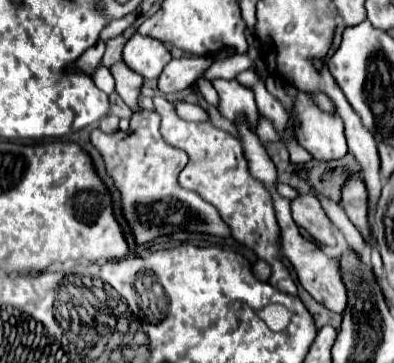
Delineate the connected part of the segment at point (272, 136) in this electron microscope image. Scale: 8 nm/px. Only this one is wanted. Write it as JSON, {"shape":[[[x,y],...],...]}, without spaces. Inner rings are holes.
{"shape":[[[265,117],[259,119],[259,125],[257,125],[257,135],[263,139],[263,141],[279,141],[277,133],[273,131],[273,123],[267,121]]]}

